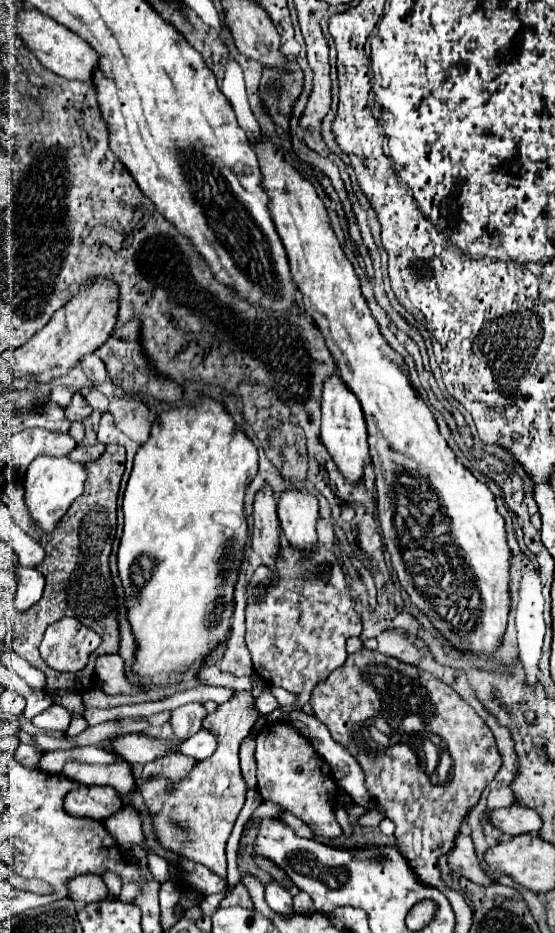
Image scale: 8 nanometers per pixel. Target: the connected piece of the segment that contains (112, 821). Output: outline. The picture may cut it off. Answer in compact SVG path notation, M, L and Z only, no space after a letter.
M124 810L122 816L112 816L104 820L104 826L108 828L108 834L120 844L120 846L132 846L142 844L142 828L140 818L134 810Z

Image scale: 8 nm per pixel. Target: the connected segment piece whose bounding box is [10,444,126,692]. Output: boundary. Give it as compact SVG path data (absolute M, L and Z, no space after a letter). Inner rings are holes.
M106 446L104 454L92 462L84 462L86 466L86 484L84 492L72 502L68 512L58 522L56 530L40 540L46 550L46 558L36 566L38 572L44 574L46 586L42 598L28 608L26 612L18 612L12 616L10 634L12 648L16 652L24 652L24 660L32 666L40 668L48 678L48 688L58 690L88 690L94 682L94 660L100 654L116 654L118 650L118 622L116 622L116 596L114 584L108 570L108 556L112 550L112 542L116 536L116 498L120 480L124 474L126 450L122 446ZM74 616L94 632L102 636L100 648L90 656L90 662L80 672L56 672L48 664L44 664L40 656L40 640L48 624L54 624L58 618Z

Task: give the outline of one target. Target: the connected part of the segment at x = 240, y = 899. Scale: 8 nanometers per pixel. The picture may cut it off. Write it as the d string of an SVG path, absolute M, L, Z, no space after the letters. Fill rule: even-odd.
M236 884L228 894L222 898L220 906L242 906L242 908L252 908L252 900L242 884Z

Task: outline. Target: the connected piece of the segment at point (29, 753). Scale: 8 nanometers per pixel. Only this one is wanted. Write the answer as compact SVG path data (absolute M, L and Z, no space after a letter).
M19 744L15 758L26 768L36 768L40 760L40 752L34 746L28 744Z

